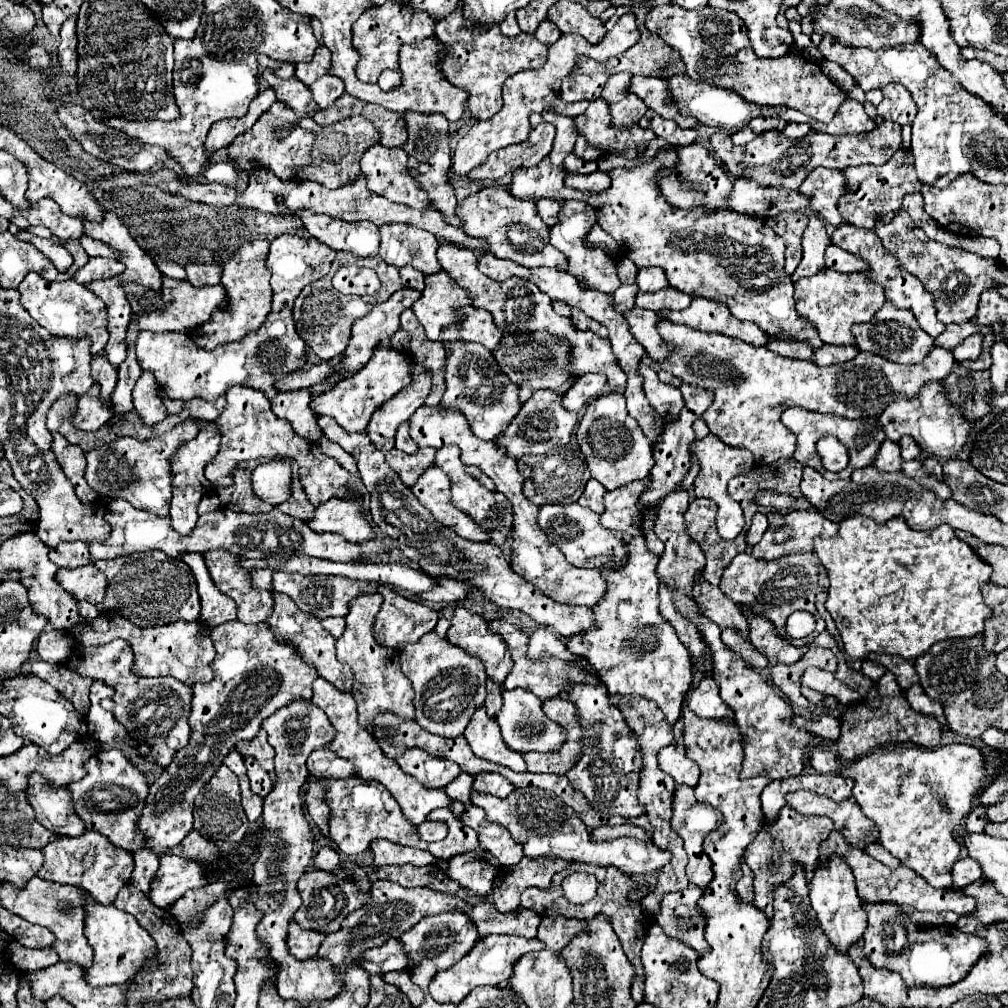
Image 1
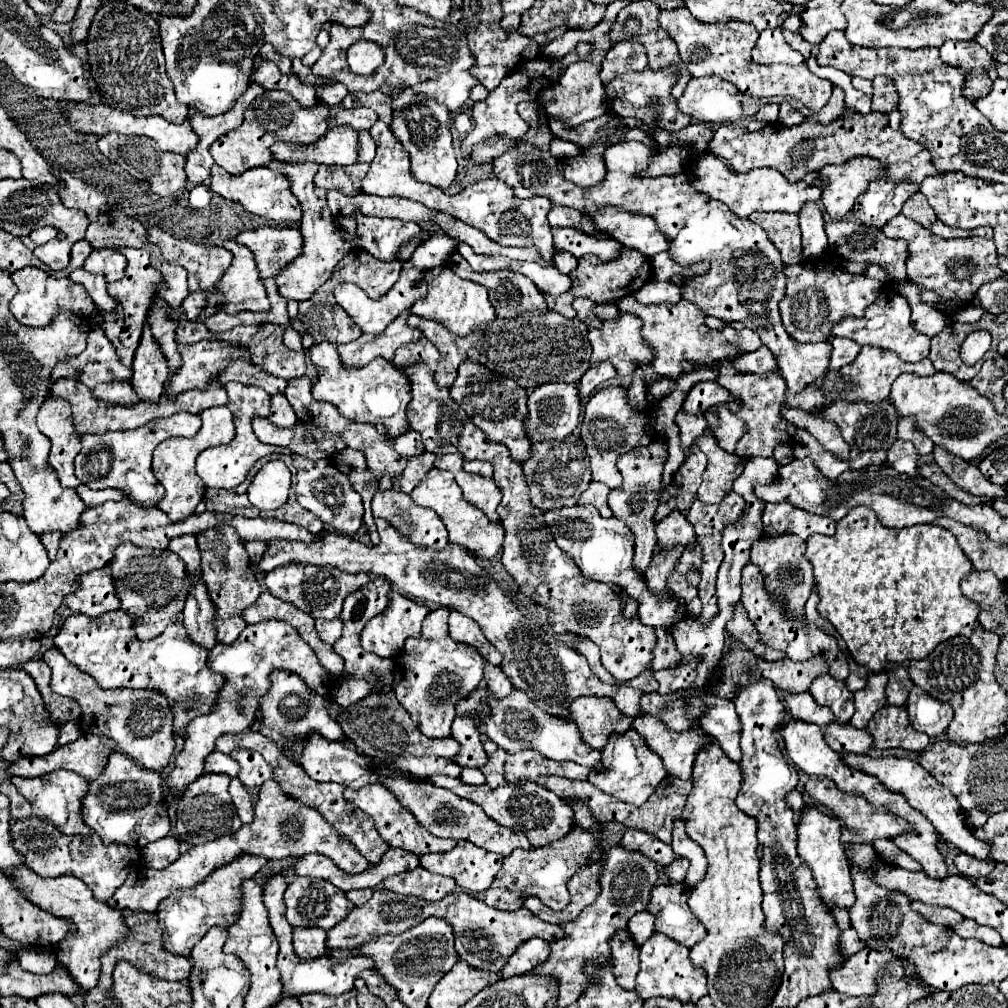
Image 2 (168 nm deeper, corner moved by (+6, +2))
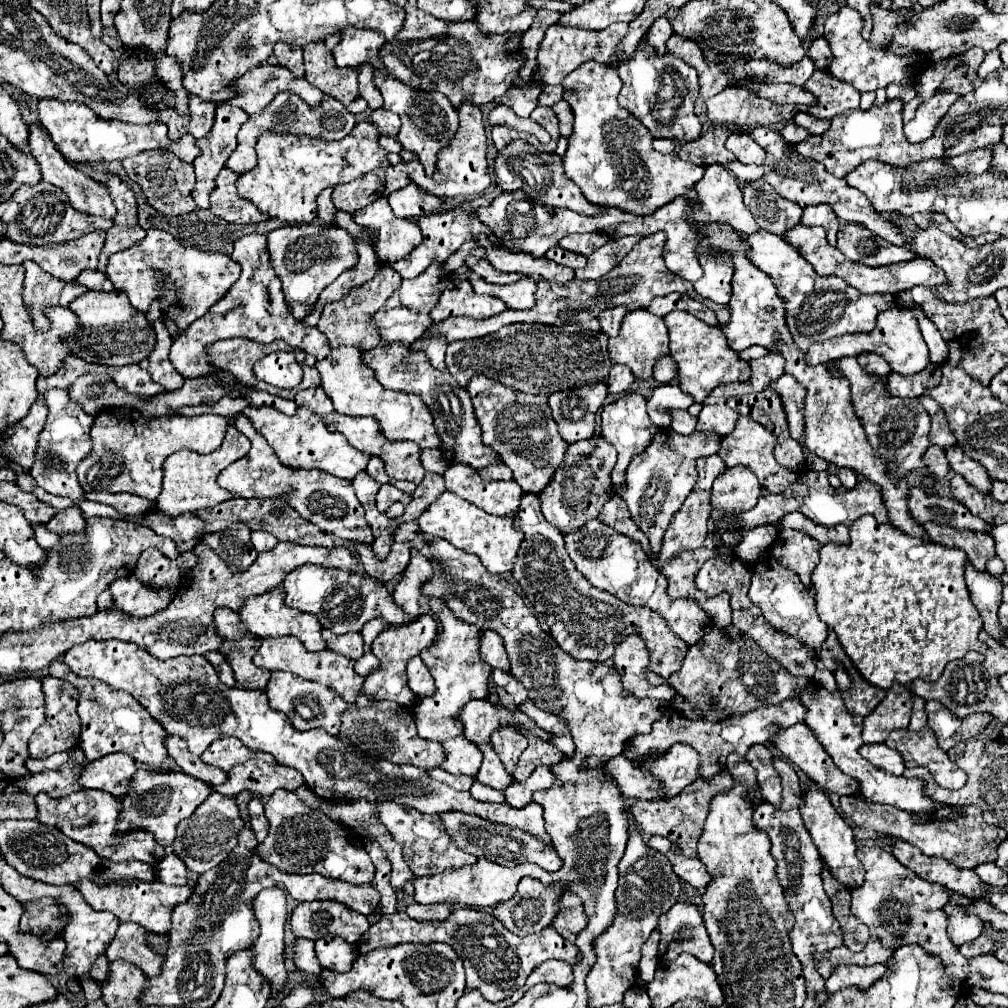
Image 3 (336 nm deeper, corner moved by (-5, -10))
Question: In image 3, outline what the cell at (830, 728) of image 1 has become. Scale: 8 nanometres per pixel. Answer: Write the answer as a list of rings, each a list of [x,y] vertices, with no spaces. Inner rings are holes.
[[[867,744],[867,746],[863,746],[859,752],[861,752],[861,756],[867,758],[873,766],[877,766],[877,768],[889,772],[889,774],[901,776],[903,770],[905,770],[903,758],[901,758],[895,750],[887,748],[885,744]]]

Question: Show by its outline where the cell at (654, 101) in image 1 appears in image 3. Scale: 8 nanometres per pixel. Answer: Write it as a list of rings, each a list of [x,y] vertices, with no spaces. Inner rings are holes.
[[[643,38],[639,42],[635,54],[625,58],[619,64],[617,70],[619,70],[619,78],[623,80],[623,88],[619,92],[619,104],[623,108],[627,108],[637,120],[643,120],[643,124],[647,124],[647,128],[651,128],[655,138],[673,138],[673,140],[691,142],[691,140],[701,136],[701,118],[695,116],[695,112],[693,112],[697,94],[699,94],[699,84],[697,84],[695,68],[687,66],[683,60],[679,60],[677,56],[671,56],[671,54],[657,56],[655,48],[649,46],[647,40]]]

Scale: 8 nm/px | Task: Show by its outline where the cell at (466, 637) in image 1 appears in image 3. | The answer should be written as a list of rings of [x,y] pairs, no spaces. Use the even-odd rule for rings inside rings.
[[[493,630],[483,632],[481,656],[491,668],[501,668],[503,672],[509,672],[509,656],[507,656],[503,640],[497,632],[493,632]]]

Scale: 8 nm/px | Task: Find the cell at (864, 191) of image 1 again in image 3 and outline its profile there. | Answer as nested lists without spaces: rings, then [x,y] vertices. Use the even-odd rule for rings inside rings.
[[[979,148],[969,150],[959,156],[959,162],[947,162],[955,166],[955,170],[963,172],[963,176],[977,176],[979,172],[985,172],[991,168],[993,162],[993,150],[991,148]]]

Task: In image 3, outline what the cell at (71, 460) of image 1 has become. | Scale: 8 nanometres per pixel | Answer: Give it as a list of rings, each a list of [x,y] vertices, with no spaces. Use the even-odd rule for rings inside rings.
[[[49,388],[43,392],[45,404],[47,404],[47,422],[43,426],[43,432],[39,434],[37,450],[35,450],[35,462],[31,466],[31,476],[35,478],[37,486],[41,486],[45,492],[57,494],[57,496],[67,496],[71,500],[83,500],[85,492],[79,486],[75,468],[77,464],[91,452],[91,424],[93,416],[89,416],[81,404],[73,402],[69,398],[69,392],[63,388]]]

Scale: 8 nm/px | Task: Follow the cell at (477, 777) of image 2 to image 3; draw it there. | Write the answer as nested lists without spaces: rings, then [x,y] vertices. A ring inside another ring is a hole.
[[[475,782],[469,792],[471,792],[471,796],[473,796],[475,800],[479,800],[479,802],[505,802],[503,792],[495,790],[495,788],[489,788],[489,786],[481,784],[481,782]]]

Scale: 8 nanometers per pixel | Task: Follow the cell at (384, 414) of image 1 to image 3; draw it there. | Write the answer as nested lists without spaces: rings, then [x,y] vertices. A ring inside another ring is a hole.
[[[435,334],[435,336],[429,336],[429,338],[419,338],[419,340],[415,340],[415,342],[411,344],[411,348],[427,352],[427,358],[431,360],[431,364],[433,364],[435,368],[443,370],[443,368],[445,368],[445,348],[447,348],[447,344],[449,344],[449,342],[447,342],[445,336]]]

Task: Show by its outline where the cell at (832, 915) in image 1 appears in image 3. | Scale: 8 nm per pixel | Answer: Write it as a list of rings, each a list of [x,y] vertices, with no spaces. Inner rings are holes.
[[[807,786],[803,790],[803,804],[801,804],[801,816],[805,820],[805,828],[811,832],[811,838],[821,854],[821,858],[829,864],[831,874],[835,876],[835,880],[839,880],[845,886],[851,884],[859,884],[863,878],[863,866],[855,856],[855,840],[853,840],[853,830],[851,826],[837,814],[837,810],[833,808],[829,796],[819,788],[819,786]]]

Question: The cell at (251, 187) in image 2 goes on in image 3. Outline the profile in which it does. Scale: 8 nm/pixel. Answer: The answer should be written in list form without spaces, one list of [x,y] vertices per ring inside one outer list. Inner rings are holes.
[[[359,122],[339,142],[317,140],[311,136],[263,132],[257,140],[257,166],[239,178],[239,196],[251,200],[261,212],[281,222],[307,224],[317,216],[317,196],[321,190],[361,178],[363,174],[389,164],[387,150],[379,146],[381,132],[371,122]]]

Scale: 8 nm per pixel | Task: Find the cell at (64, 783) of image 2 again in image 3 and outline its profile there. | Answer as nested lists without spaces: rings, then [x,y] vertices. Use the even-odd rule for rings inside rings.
[[[79,790],[69,796],[59,798],[59,800],[51,800],[51,798],[47,798],[47,794],[39,794],[39,796],[35,796],[35,806],[37,806],[37,820],[41,824],[55,826],[65,836],[69,836],[75,842],[81,842],[85,846],[91,846],[101,858],[107,858],[111,862],[123,862],[123,860],[137,858],[141,862],[155,866],[165,856],[165,848],[161,844],[157,844],[153,838],[143,838],[143,840],[113,838],[119,832],[117,822],[119,822],[119,814],[123,808],[121,808],[121,802],[107,792]]]

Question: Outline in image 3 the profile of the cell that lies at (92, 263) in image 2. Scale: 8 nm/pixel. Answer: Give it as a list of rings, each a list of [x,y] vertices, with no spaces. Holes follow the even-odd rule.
[[[155,228],[147,230],[141,244],[113,254],[107,264],[107,278],[113,282],[115,290],[127,294],[129,302],[139,312],[147,314],[155,300],[161,302],[167,298],[169,306],[163,314],[177,326],[177,336],[181,336],[189,324],[193,324],[215,302],[219,302],[237,282],[239,274],[241,268],[231,260],[231,256],[187,248],[169,232]]]

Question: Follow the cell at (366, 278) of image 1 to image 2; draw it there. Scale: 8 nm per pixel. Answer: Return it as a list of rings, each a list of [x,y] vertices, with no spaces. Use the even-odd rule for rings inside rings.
[[[404,262],[404,268],[400,272],[398,282],[388,290],[388,294],[384,294],[384,298],[380,300],[370,300],[366,296],[366,292],[362,288],[358,288],[352,282],[340,282],[334,288],[334,296],[336,302],[342,304],[342,308],[350,314],[350,318],[354,320],[354,324],[364,332],[364,334],[382,334],[384,328],[404,310],[410,310],[410,306],[426,296],[426,280],[424,280],[424,272],[414,270],[410,264]]]

